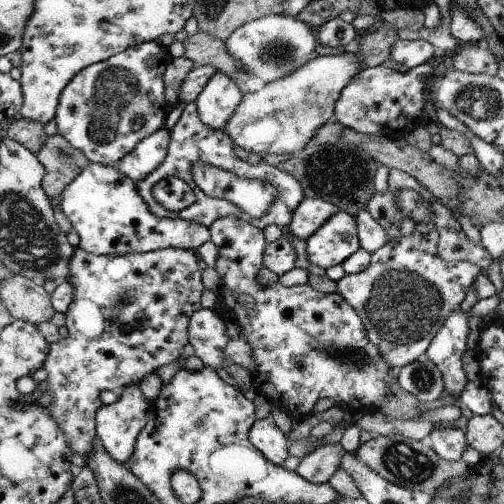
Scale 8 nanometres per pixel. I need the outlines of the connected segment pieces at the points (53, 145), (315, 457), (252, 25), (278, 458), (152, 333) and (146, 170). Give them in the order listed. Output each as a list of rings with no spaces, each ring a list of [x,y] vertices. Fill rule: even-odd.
[[[58,133],[48,136],[36,155],[45,168],[42,186],[50,198],[60,196],[90,162]]]
[[[324,443],[300,461],[296,473],[311,483],[329,482],[330,477],[341,466],[344,455],[345,448],[341,443]]]
[[[268,15],[242,25],[237,28],[226,40],[227,52],[243,67],[245,76],[260,78],[262,82],[269,83],[281,79],[304,66],[315,56],[322,46],[337,47],[348,44],[354,40],[356,29],[336,17],[317,29],[307,25],[301,18],[290,15]]]
[[[271,418],[255,420],[249,432],[250,442],[275,465],[283,466],[289,457],[286,435],[274,424]]]
[[[79,246],[73,250],[73,255],[69,258],[69,276],[65,280],[68,281],[74,289],[70,308],[65,312],[66,330],[68,330],[68,338],[60,339],[58,342],[49,344],[48,356],[46,357],[44,368],[48,371],[46,391],[54,396],[54,402],[48,407],[54,420],[67,436],[69,447],[76,454],[85,456],[97,445],[96,436],[96,413],[98,407],[103,405],[100,401],[100,392],[102,390],[118,390],[126,385],[139,385],[143,378],[149,374],[158,372],[158,368],[163,364],[174,362],[181,356],[184,346],[189,343],[189,322],[193,314],[202,309],[200,305],[200,296],[204,292],[205,286],[201,277],[202,271],[198,269],[199,257],[195,251],[181,248],[156,249],[145,253],[128,253],[125,255],[95,255],[86,252]]]
[[[169,125],[141,140],[114,167],[137,183],[162,164],[170,142]]]

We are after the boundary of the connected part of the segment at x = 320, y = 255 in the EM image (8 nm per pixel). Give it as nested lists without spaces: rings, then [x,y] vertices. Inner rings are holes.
[[[338,209],[310,238],[306,240],[307,258],[320,268],[342,264],[359,248],[355,218]]]

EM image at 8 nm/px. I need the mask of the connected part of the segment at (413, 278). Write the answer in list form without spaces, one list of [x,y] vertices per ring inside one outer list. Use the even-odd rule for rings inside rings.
[[[430,221],[428,224],[418,224],[412,231],[410,236],[400,237],[397,239],[389,239],[386,241],[382,248],[376,250],[371,254],[371,261],[368,266],[359,273],[356,274],[346,274],[337,283],[337,292],[342,295],[342,298],[360,315],[362,322],[366,328],[366,336],[371,343],[374,343],[384,359],[384,362],[390,367],[402,368],[414,361],[418,361],[419,358],[425,354],[430,343],[434,340],[434,337],[438,334],[438,331],[442,328],[445,320],[449,317],[450,313],[458,310],[460,304],[465,299],[468,290],[476,279],[476,276],[482,272],[482,270],[473,265],[472,263],[467,263],[466,261],[456,261],[456,262],[446,262],[442,260],[442,257],[436,253],[436,246],[438,242],[439,232],[435,227],[435,224]]]

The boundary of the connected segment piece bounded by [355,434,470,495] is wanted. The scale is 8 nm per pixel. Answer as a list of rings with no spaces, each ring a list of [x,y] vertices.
[[[400,434],[374,435],[371,440],[358,447],[356,456],[369,466],[377,475],[403,486],[404,488],[434,493],[446,480],[467,475],[470,466],[464,461],[447,461],[443,459],[430,445],[428,440],[417,441]]]

